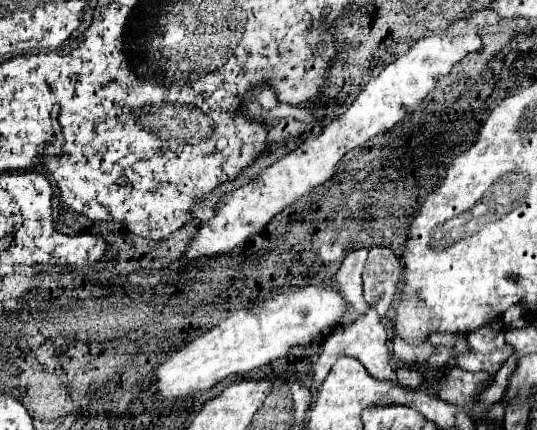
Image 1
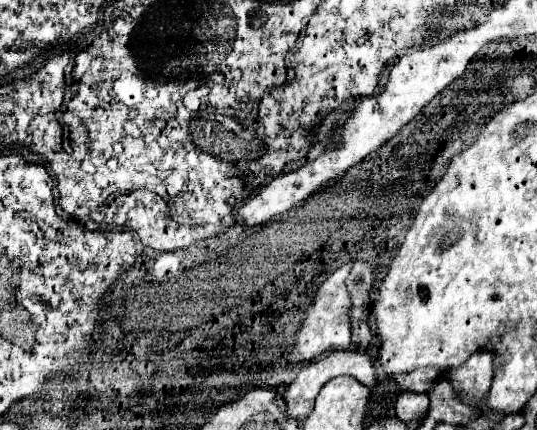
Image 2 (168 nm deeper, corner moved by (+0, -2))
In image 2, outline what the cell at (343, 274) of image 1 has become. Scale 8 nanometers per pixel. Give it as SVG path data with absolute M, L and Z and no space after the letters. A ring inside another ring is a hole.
M345 263L343 267L339 267L315 293L311 305L307 305L305 309L305 319L301 321L297 335L295 335L295 343L293 347L287 351L287 363L295 365L295 363L311 363L319 357L321 351L329 351L337 347L339 341L339 349L349 349L351 347L351 331L349 331L349 295L345 289L345 277L349 275L351 263Z

